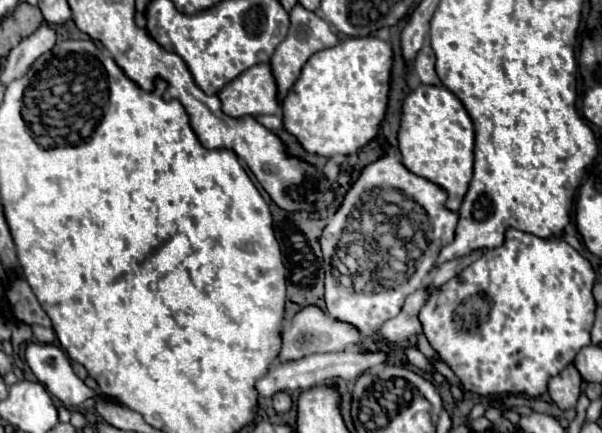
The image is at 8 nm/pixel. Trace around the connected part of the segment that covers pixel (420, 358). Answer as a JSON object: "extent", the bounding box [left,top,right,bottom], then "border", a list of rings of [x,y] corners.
{"extent":[406,345,434,371],"border":[[[408,345],[408,347],[406,347],[406,357],[408,357],[408,361],[410,361],[414,367],[424,369],[424,371],[434,371],[432,365],[426,361],[426,357],[424,357],[414,345]]]}

